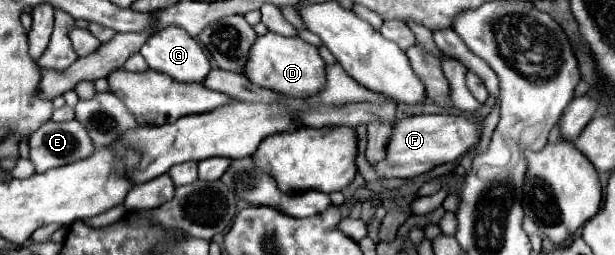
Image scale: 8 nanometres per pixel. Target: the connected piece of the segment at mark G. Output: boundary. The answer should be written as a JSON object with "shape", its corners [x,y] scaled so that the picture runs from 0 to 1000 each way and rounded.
{"shape":[[[272,102],[265,118],[249,125],[239,149],[236,180],[229,188],[229,220],[236,227],[246,275],[272,290],[291,322],[330,322],[343,267],[327,180],[304,125],[298,125],[298,110],[288,110],[288,102]]]}

